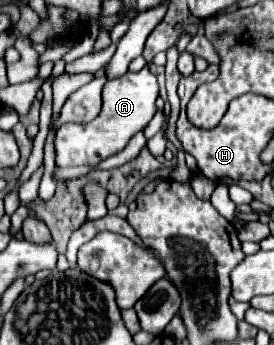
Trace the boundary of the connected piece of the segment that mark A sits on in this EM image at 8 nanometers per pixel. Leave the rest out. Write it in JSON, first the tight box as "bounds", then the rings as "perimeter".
{"bounds":[55,64,159,167],"perimeter":[[[149,64],[139,72],[125,72],[115,80],[107,80],[101,92],[101,112],[87,124],[63,124],[55,138],[55,162],[59,167],[91,165],[97,166],[101,160],[121,152],[127,142],[141,132],[155,116],[155,100],[159,96],[159,86]]]}

